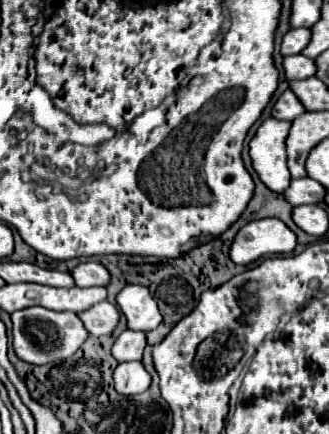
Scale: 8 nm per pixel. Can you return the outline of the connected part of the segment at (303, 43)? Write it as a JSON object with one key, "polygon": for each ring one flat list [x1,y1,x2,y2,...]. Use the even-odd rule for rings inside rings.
{"polygon":[[290,28,284,36,282,36,282,46,280,52,282,56,288,54,300,54,310,42,310,30,308,28]]}

